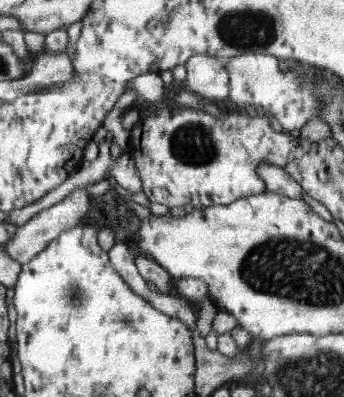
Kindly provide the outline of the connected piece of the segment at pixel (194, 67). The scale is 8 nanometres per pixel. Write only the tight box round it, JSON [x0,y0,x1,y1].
[185,55,230,100]

